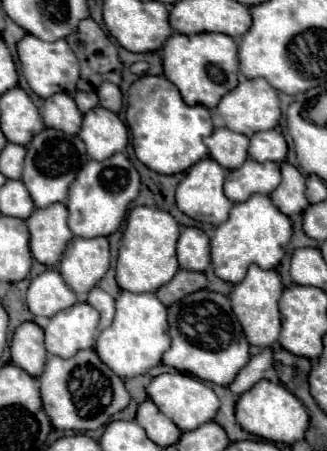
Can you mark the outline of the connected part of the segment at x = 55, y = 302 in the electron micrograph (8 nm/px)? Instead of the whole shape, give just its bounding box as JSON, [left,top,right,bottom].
[26,270,78,316]

